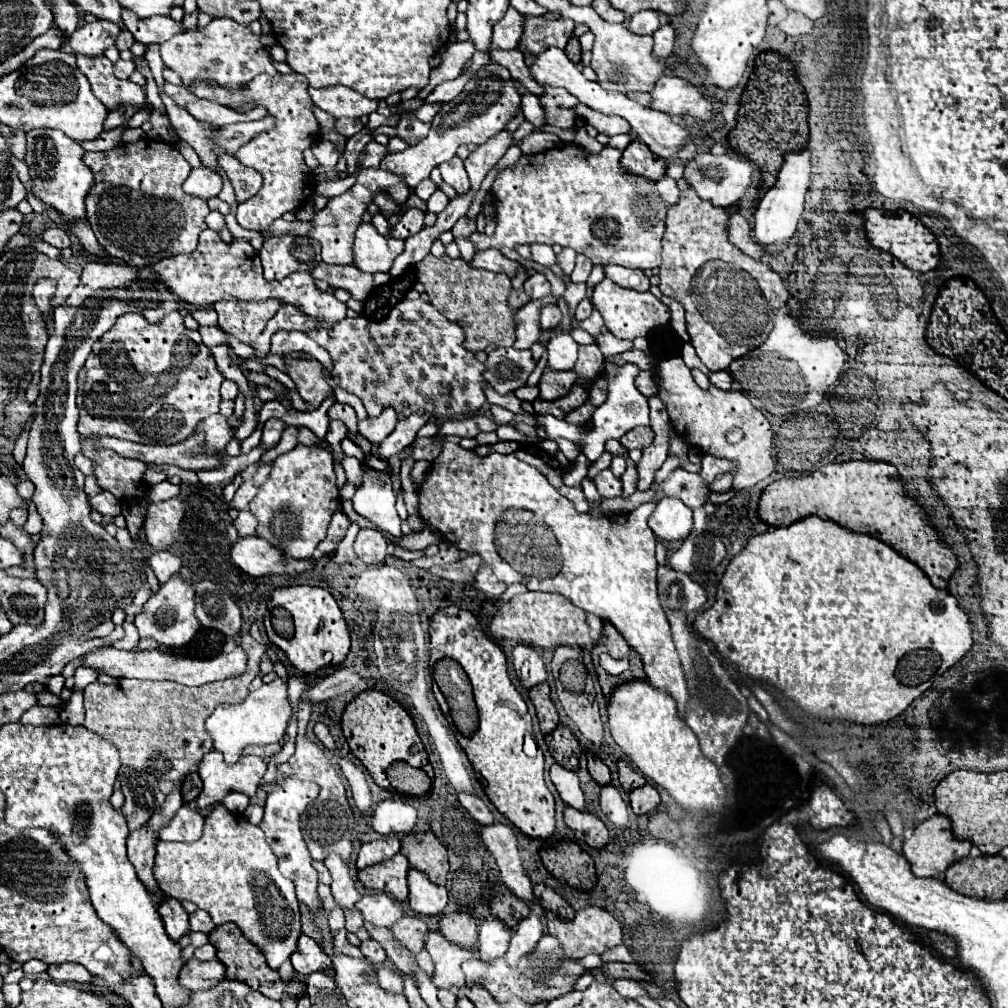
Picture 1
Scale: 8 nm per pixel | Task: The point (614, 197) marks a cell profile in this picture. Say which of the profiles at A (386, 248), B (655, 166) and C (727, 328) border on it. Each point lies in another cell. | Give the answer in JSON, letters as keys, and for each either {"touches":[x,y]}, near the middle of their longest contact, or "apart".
{"A":"apart","B":{"touches":[634,171]},"C":{"touches":[662,236]}}

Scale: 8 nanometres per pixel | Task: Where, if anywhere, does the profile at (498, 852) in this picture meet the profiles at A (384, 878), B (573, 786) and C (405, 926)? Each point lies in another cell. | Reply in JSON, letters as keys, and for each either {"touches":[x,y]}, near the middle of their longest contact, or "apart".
{"A":"apart","B":"apart","C":"apart"}

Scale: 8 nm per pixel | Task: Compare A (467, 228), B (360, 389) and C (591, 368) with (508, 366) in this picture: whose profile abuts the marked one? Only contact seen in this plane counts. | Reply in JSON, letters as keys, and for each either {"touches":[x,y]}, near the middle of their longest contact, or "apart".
{"A":"apart","B":{"touches":[485,373]},"C":"apart"}

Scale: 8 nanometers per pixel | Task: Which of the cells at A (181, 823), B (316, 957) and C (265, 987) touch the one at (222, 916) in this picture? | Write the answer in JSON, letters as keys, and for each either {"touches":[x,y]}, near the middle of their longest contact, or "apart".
{"A":{"touches":[186,841]},"B":{"touches":[296,946]},"C":{"touches":[250,942]}}

